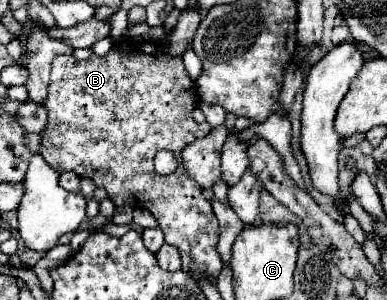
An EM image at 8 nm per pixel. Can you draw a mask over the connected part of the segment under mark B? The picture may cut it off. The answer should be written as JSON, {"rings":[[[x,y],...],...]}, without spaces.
{"rings":[[[153,41],[129,43],[129,49],[113,45],[113,49],[99,59],[80,61],[72,55],[55,57],[51,69],[49,93],[45,99],[47,127],[41,135],[41,155],[57,171],[75,171],[79,177],[89,177],[97,187],[107,191],[115,207],[129,205],[131,209],[145,209],[159,221],[165,233],[165,243],[179,249],[183,271],[205,273],[213,281],[221,273],[221,259],[217,253],[219,223],[215,219],[211,203],[203,197],[201,187],[179,165],[169,175],[159,175],[153,167],[153,157],[161,149],[173,151],[179,159],[183,147],[199,137],[205,137],[211,127],[207,123],[195,123],[193,111],[197,107],[195,81],[187,75],[183,59],[163,53],[163,47]]]}

